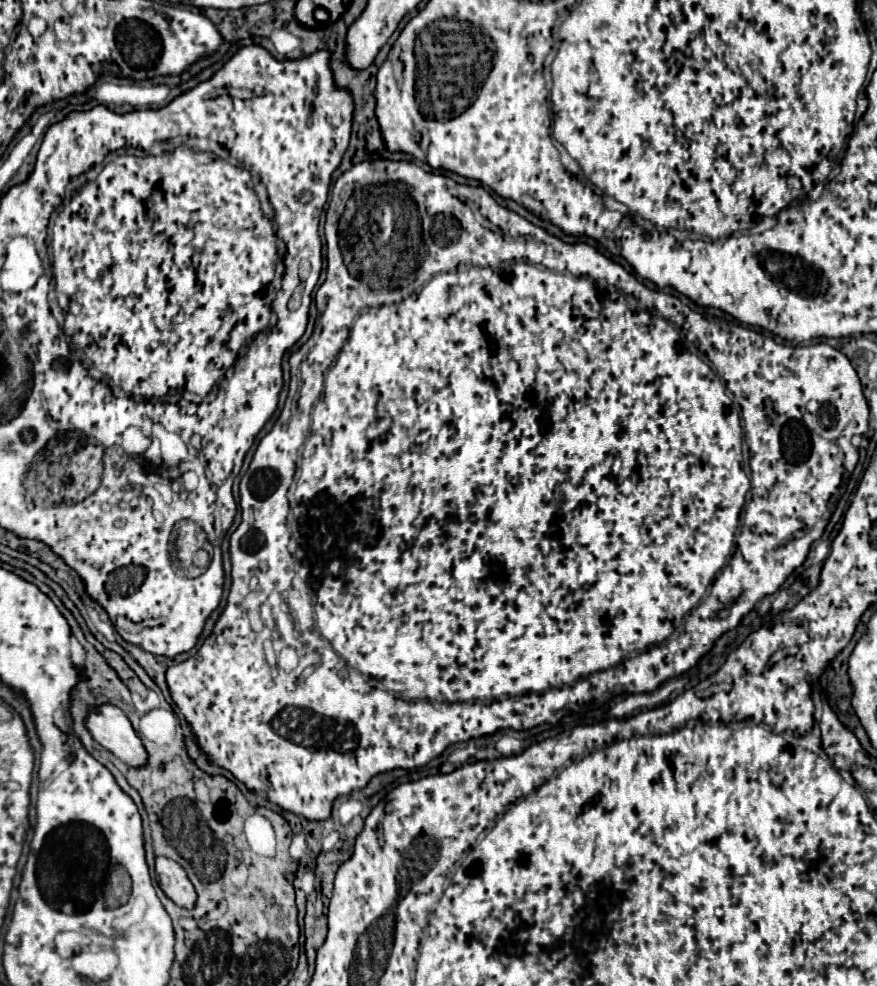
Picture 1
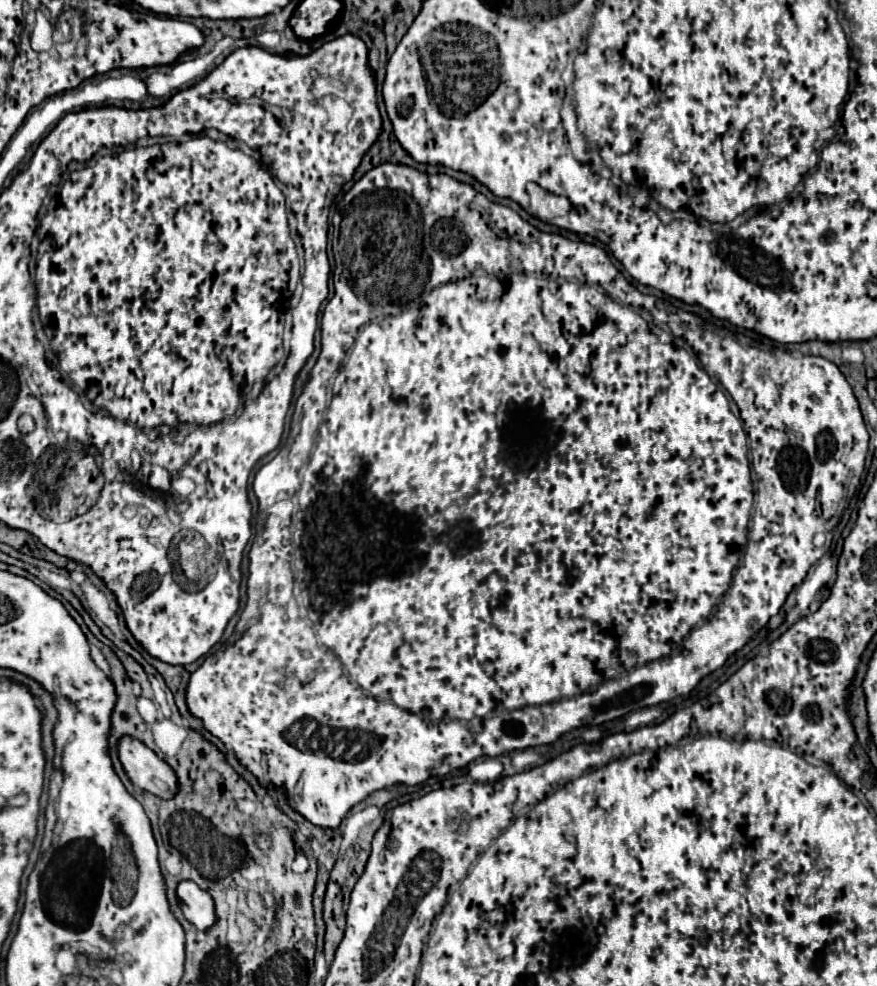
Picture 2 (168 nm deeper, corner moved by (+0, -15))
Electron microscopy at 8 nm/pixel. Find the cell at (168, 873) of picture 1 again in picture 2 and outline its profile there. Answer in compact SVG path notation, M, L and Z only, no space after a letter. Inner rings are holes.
M182 881L178 885L178 897L186 919L196 929L206 931L216 923L218 917L214 915L214 899L210 899L210 893L202 891L194 881Z

